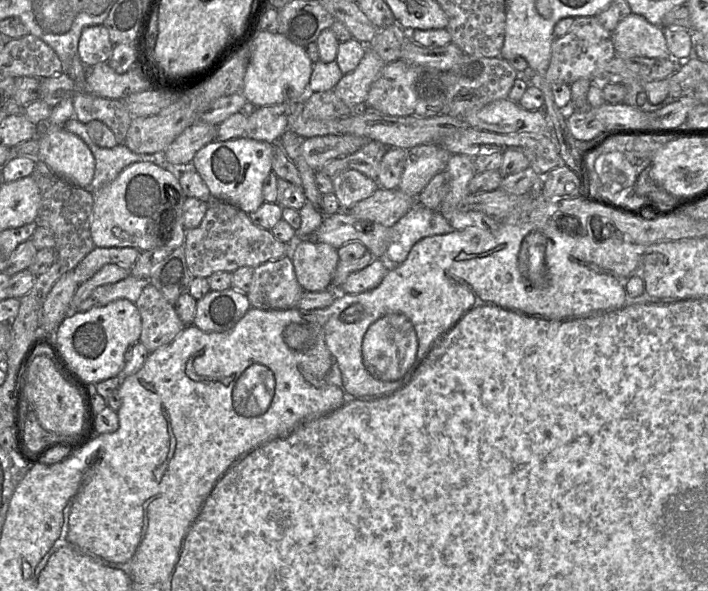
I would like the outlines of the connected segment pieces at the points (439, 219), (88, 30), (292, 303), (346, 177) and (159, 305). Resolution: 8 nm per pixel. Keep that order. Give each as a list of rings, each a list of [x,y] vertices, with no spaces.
[[[415,205],[403,217],[401,217],[390,228],[390,244],[386,251],[385,259],[391,266],[404,262],[411,248],[421,239],[433,236],[447,234],[455,231],[449,222],[437,210],[430,210],[423,206]]]
[[[102,25],[85,27],[79,39],[78,55],[84,65],[108,62],[113,51],[107,28]]]
[[[290,256],[269,260],[254,268],[250,290],[246,294],[252,308],[290,309],[296,308],[304,290],[297,281]]]
[[[354,169],[339,173],[332,181],[333,192],[344,211],[370,197],[379,187],[376,181]]]
[[[151,283],[135,302],[141,316],[141,342],[149,352],[171,343],[186,327],[174,305]]]

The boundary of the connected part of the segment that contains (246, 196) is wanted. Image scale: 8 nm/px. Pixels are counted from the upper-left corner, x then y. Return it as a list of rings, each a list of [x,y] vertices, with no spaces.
[[[240,137],[227,141],[213,141],[194,156],[192,165],[209,188],[213,199],[227,202],[243,212],[257,211],[265,202],[263,183],[272,171],[274,143]]]

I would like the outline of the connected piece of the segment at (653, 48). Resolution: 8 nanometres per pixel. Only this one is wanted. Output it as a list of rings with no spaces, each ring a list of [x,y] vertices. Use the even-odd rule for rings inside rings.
[[[630,13],[617,25],[612,32],[612,42],[616,55],[623,59],[671,56],[663,28],[634,13]]]

